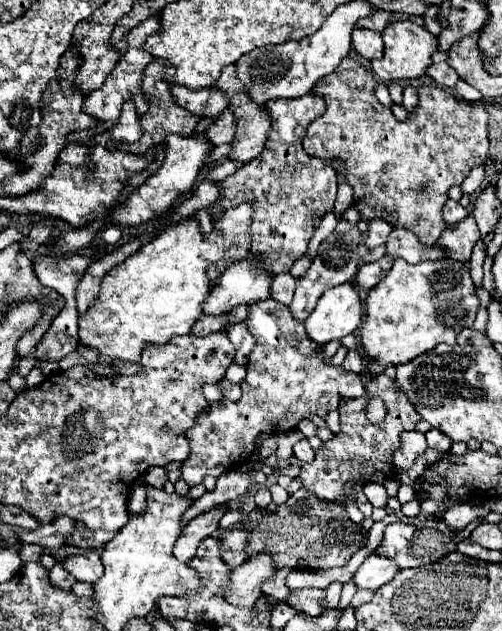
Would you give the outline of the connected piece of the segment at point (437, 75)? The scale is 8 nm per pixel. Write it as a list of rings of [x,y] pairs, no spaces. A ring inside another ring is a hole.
[[[434,53],[434,63],[432,67],[428,67],[428,75],[444,87],[454,87],[458,83],[458,75],[456,71],[452,71],[452,67],[448,67],[448,55],[444,53]]]

